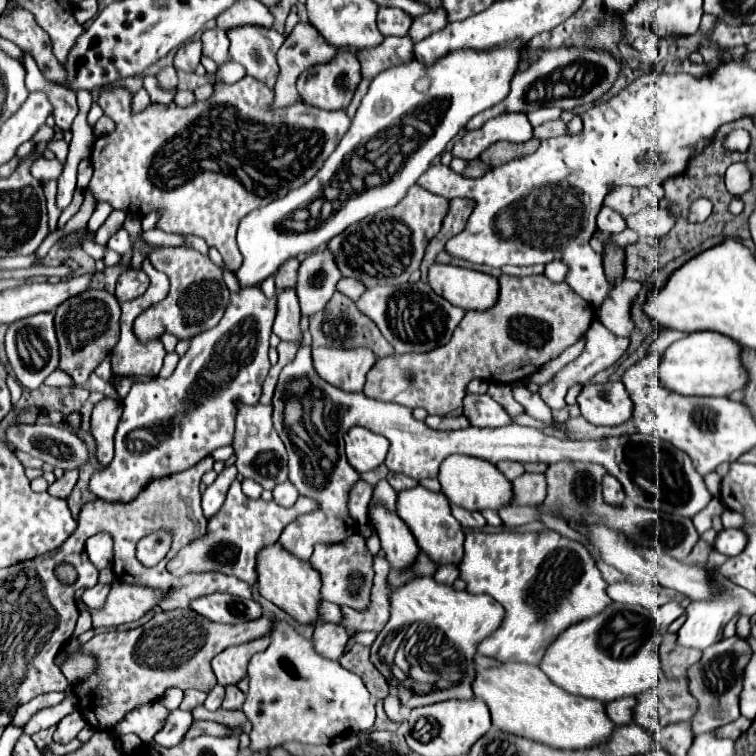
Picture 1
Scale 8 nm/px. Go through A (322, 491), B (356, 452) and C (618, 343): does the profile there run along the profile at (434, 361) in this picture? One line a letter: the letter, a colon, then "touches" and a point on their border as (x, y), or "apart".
A: touches (387, 401)
B: apart
C: touches (589, 328)

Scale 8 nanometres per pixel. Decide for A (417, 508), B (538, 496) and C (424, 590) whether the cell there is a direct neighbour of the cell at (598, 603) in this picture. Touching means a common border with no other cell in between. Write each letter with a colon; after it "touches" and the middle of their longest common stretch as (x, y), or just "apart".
A: touches (463, 550)
B: apart
C: touches (496, 602)

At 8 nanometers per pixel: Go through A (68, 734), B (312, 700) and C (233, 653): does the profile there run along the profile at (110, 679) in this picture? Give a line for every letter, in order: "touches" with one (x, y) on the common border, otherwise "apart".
A: touches (82, 716)
B: touches (273, 627)
C: touches (228, 647)

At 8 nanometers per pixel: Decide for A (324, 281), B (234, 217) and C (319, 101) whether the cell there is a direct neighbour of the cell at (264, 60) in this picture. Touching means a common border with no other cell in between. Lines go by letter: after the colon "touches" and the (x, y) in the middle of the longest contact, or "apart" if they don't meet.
A: apart
B: touches (259, 81)
C: apart

